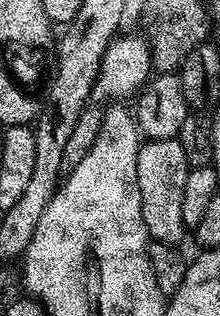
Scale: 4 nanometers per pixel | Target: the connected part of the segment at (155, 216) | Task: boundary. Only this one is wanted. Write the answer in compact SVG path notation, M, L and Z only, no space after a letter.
M177 138L142 142L137 154L135 173L139 181L143 225L154 243L177 245L180 244L180 239L187 235L183 221L183 189L187 185L189 169L187 153L183 153L183 145Z

